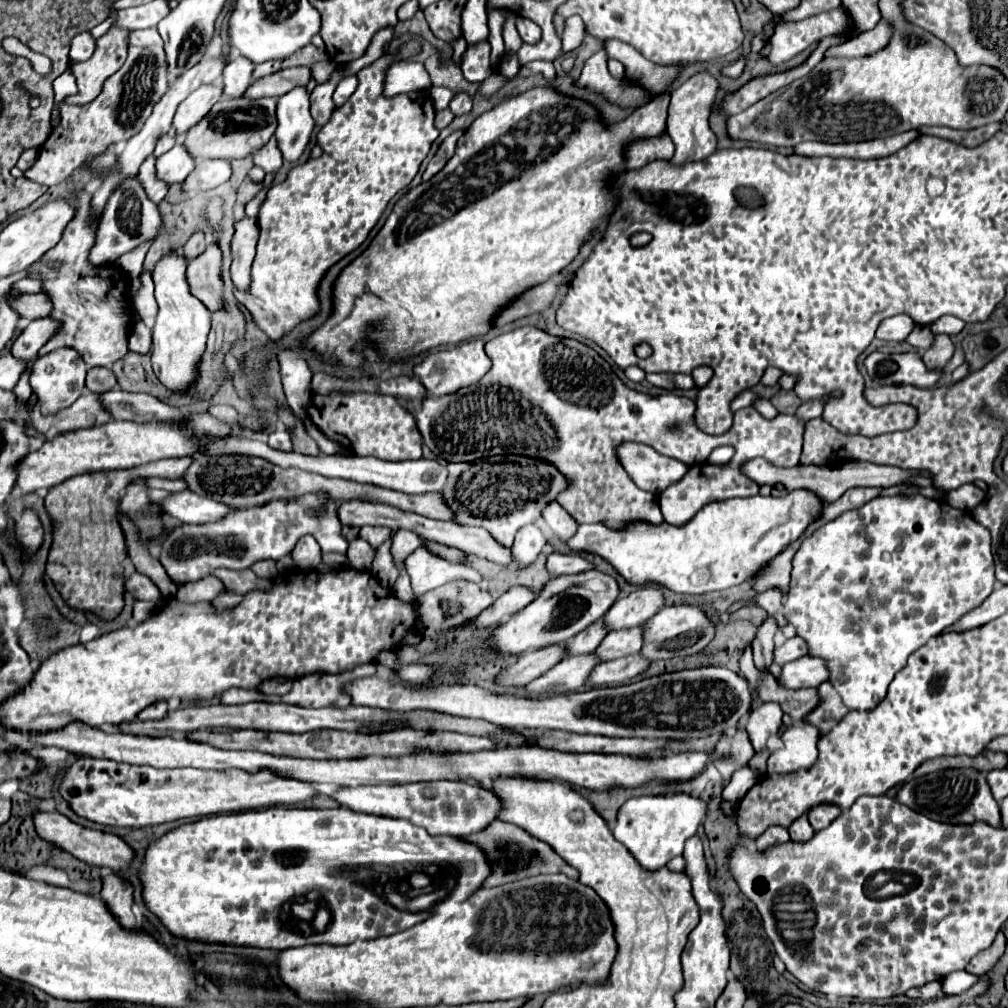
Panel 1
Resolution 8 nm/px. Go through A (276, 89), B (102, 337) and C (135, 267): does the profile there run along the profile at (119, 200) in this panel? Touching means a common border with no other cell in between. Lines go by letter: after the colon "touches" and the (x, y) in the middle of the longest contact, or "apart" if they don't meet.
A: apart
B: touches (91, 247)
C: touches (130, 251)

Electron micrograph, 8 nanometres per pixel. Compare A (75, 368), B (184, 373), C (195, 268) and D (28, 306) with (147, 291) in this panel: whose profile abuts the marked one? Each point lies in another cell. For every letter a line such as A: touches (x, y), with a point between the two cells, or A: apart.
A: apart
B: touches (155, 301)
C: apart
D: apart

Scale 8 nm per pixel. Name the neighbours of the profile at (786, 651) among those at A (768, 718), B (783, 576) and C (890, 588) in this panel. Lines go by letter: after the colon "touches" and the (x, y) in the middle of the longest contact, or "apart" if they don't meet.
A: apart
B: apart
C: touches (805, 642)

